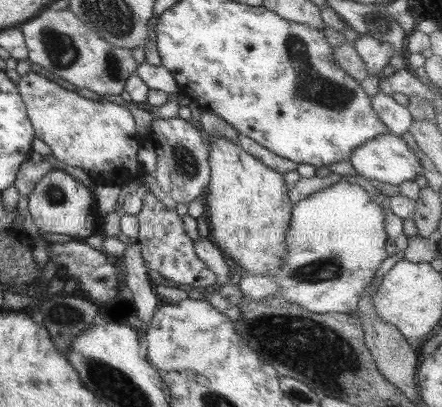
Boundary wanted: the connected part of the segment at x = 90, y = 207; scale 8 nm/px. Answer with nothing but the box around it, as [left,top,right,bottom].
[28,169,104,239]

